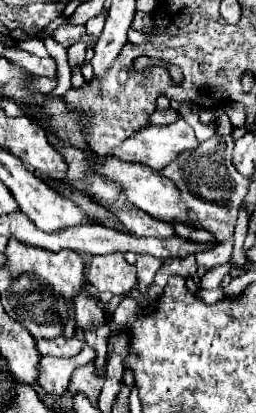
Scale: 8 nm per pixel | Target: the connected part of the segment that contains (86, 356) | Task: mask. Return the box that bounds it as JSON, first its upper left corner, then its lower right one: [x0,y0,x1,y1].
[38,346,96,396]

